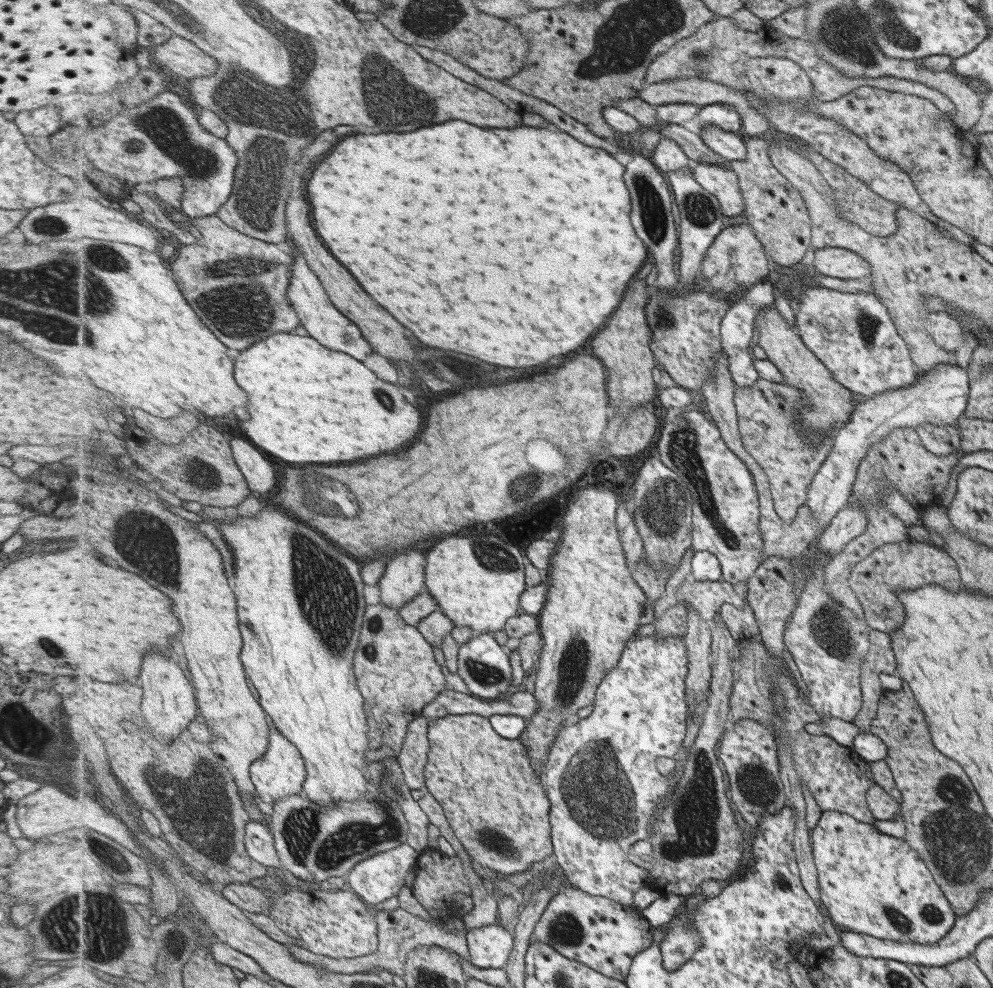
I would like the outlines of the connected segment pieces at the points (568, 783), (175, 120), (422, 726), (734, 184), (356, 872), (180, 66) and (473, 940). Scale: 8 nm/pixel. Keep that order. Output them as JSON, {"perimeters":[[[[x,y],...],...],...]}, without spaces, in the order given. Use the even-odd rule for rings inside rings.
{"perimeters":[[[[671,636],[671,638],[637,637],[627,644],[627,649],[623,652],[620,664],[605,677],[600,688],[598,688],[595,704],[593,705],[593,714],[583,720],[576,720],[571,725],[565,726],[560,730],[556,744],[550,750],[549,760],[546,760],[543,780],[546,791],[552,801],[550,821],[553,824],[553,859],[563,868],[565,877],[572,886],[580,888],[593,896],[609,897],[611,900],[629,907],[634,907],[635,894],[641,888],[648,886],[646,884],[646,880],[650,876],[648,870],[633,862],[630,859],[630,852],[632,852],[632,846],[637,842],[650,840],[650,836],[653,834],[653,824],[657,824],[657,816],[661,816],[661,808],[665,804],[669,804],[670,794],[677,788],[677,784],[673,784],[673,780],[669,780],[669,776],[659,772],[658,758],[662,756],[675,758],[679,754],[681,746],[684,746],[686,735],[688,734],[689,718],[688,685],[685,684],[687,675],[689,675],[689,658],[687,658],[687,646],[685,646],[683,638],[677,638],[677,636]]],[[[164,91],[143,105],[122,111],[113,117],[114,119],[119,118],[119,115],[125,115],[137,118],[139,126],[155,139],[155,142],[171,156],[171,160],[175,158],[191,170],[191,174],[187,174],[183,183],[185,193],[181,210],[193,218],[217,215],[221,207],[228,203],[236,184],[236,171],[240,166],[237,151],[227,139],[209,132],[200,123],[197,111],[198,108],[187,106],[177,94]]],[[[424,715],[412,720],[408,726],[408,736],[397,754],[397,760],[404,774],[404,783],[412,790],[425,790],[425,769],[429,764],[431,743],[429,727],[431,720]]],[[[697,161],[691,162],[690,168],[695,180],[719,199],[725,216],[736,217],[743,214],[743,202],[741,202],[743,193],[740,178],[735,171]]],[[[403,843],[401,846],[381,852],[371,858],[360,862],[347,876],[350,887],[365,902],[371,906],[381,904],[393,896],[397,896],[401,892],[401,888],[405,886],[405,878],[409,874],[409,870],[415,869],[420,859],[421,853],[414,849],[411,845]]],[[[174,35],[167,42],[156,46],[152,56],[154,61],[187,79],[211,76],[219,68],[216,58],[179,35]]],[[[497,924],[467,929],[467,932],[471,951],[467,959],[478,967],[505,968],[516,945],[513,933]]]]}

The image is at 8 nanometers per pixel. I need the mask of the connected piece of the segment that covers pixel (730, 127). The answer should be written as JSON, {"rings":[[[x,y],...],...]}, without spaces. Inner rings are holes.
{"rings":[[[709,104],[702,107],[702,111],[695,118],[701,126],[701,134],[706,135],[704,128],[707,125],[721,127],[727,132],[739,132],[742,128],[740,112],[730,104]]]}

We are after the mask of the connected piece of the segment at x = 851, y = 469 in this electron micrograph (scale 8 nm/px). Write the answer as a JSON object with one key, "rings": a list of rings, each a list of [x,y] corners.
{"rings":[[[938,364],[930,371],[919,373],[916,383],[910,384],[904,389],[893,389],[892,391],[883,391],[879,395],[873,395],[871,398],[857,399],[849,418],[841,428],[837,429],[832,437],[832,447],[827,453],[820,470],[812,476],[810,486],[806,487],[806,502],[813,513],[813,518],[823,527],[829,524],[829,521],[839,513],[840,510],[849,503],[851,498],[851,486],[856,482],[856,471],[861,460],[865,458],[872,444],[877,440],[885,439],[894,428],[915,428],[920,424],[935,424],[937,426],[955,426],[956,420],[962,416],[965,410],[965,400],[967,398],[967,373],[965,369],[952,364]]]}

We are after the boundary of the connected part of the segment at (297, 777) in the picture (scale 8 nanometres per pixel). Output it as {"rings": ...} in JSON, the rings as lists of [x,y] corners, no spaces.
{"rings":[[[272,724],[270,739],[272,744],[270,744],[268,754],[252,764],[252,782],[259,798],[272,805],[280,802],[286,796],[304,793],[303,788],[308,776],[308,769],[297,745],[293,744],[275,724]]]}

